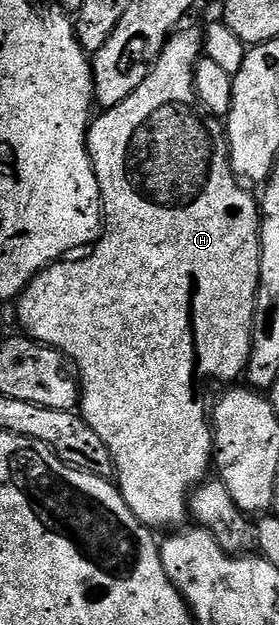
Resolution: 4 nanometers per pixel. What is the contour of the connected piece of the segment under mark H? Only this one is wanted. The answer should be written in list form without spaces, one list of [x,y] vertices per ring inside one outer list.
[[[181,28],[176,31],[166,42],[161,50],[161,54],[149,70],[149,75],[143,80],[143,84],[139,84],[139,88],[135,88],[135,92],[131,92],[131,96],[127,96],[127,100],[123,100],[117,106],[108,107],[101,115],[92,119],[87,141],[89,143],[89,159],[93,161],[93,171],[99,180],[99,188],[101,189],[101,212],[103,215],[103,233],[97,239],[95,245],[88,251],[86,258],[74,257],[72,260],[62,260],[54,262],[52,266],[46,266],[40,274],[36,274],[29,285],[21,291],[19,301],[16,303],[17,322],[22,326],[24,333],[32,338],[34,342],[40,342],[43,346],[50,346],[52,350],[59,350],[65,355],[66,359],[71,363],[72,369],[75,371],[75,377],[79,383],[79,413],[90,428],[95,432],[95,436],[99,436],[99,440],[103,440],[103,444],[107,444],[107,452],[113,461],[115,471],[115,485],[120,490],[123,500],[127,504],[127,508],[131,508],[131,512],[147,527],[158,528],[157,526],[173,526],[169,528],[181,528],[186,525],[189,513],[189,499],[194,490],[206,481],[208,472],[211,470],[213,462],[213,428],[211,425],[210,415],[207,413],[207,402],[201,399],[201,389],[204,388],[205,382],[229,382],[225,384],[233,384],[236,378],[240,379],[245,372],[245,365],[249,363],[249,353],[251,352],[251,340],[253,339],[253,313],[257,307],[257,285],[259,284],[259,268],[261,267],[261,215],[259,213],[259,202],[255,197],[252,198],[246,187],[242,185],[236,174],[233,172],[233,166],[229,163],[229,144],[225,137],[225,127],[218,119],[212,116],[206,116],[199,109],[199,103],[196,94],[193,93],[193,69],[197,67],[198,58],[203,54],[203,34],[198,30],[185,30]]]

